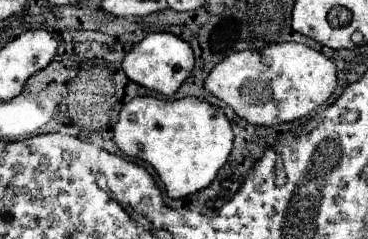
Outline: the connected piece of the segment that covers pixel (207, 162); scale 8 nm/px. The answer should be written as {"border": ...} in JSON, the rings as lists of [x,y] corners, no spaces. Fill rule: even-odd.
{"border":[[[137,96],[121,108],[119,120],[113,128],[115,144],[119,150],[131,158],[141,158],[151,164],[165,184],[167,196],[177,200],[191,196],[203,188],[207,188],[217,176],[219,168],[227,162],[229,152],[233,148],[233,130],[221,108],[215,108],[199,98],[181,98],[181,100],[161,100],[153,96]]]}

